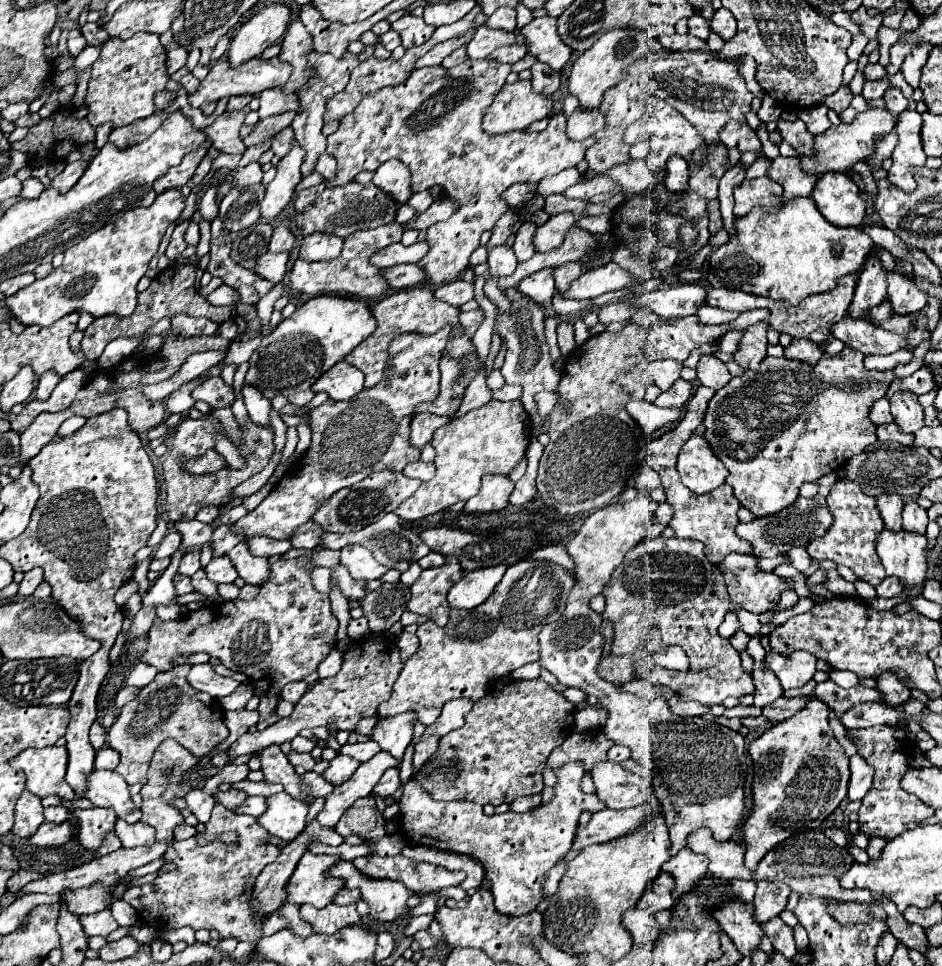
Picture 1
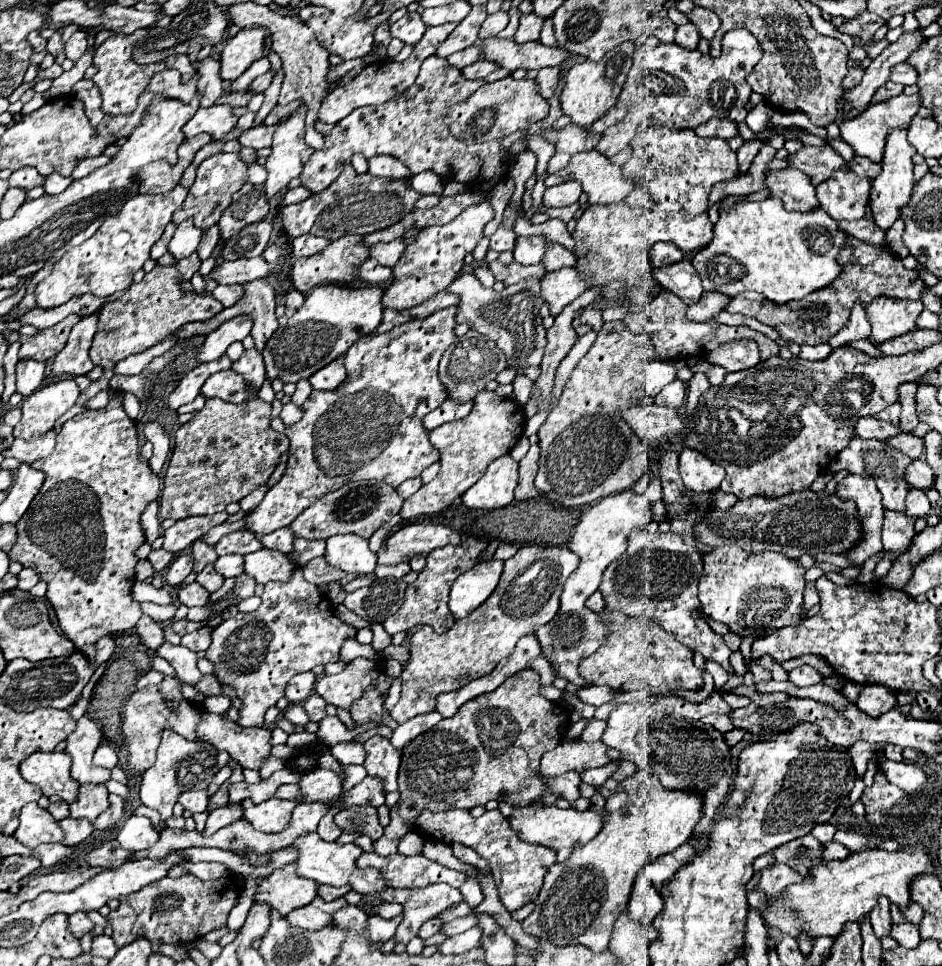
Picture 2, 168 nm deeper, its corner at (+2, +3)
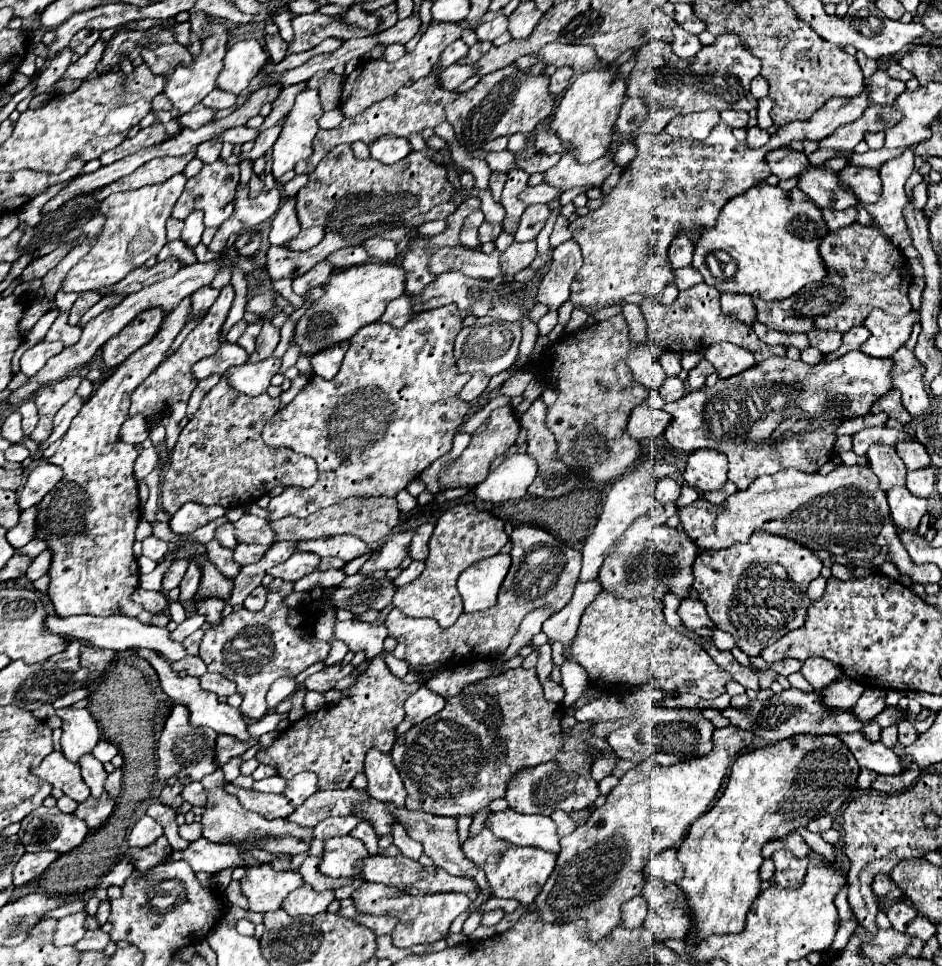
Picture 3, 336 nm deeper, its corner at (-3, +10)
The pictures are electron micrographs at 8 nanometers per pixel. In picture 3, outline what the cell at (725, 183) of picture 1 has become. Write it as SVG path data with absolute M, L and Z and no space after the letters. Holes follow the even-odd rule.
M752 127L752 129L748 129L748 139L746 139L746 143L748 143L748 147L752 147L752 149L760 149L760 147L764 147L766 143L768 143L768 133L764 131L764 129L760 129L760 127Z

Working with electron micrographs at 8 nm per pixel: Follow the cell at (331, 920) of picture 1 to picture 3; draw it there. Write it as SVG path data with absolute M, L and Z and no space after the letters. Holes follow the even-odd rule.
M304 885L304 887L292 891L284 899L282 909L292 917L296 917L296 915L318 915L318 913L324 913L332 901L334 901L334 891L316 893L312 887Z

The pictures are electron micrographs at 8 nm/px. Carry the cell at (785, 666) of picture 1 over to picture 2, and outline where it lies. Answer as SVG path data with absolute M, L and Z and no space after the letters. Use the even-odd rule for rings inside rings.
M805 664L789 672L789 682L793 682L795 686L813 686L813 684L823 682L823 676L819 670Z

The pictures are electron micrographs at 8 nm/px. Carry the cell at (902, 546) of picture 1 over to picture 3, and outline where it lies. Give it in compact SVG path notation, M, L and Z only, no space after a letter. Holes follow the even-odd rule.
M894 487L888 491L890 515L896 531L916 531L922 515L926 513L926 499L914 497L906 487Z

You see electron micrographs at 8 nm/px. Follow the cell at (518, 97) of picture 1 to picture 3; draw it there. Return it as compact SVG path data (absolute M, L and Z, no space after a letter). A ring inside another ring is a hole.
M508 65L484 75L476 87L460 93L458 99L446 107L446 121L454 127L460 145L470 149L480 149L500 135L532 133L554 109L554 97L548 91L548 81L548 75L532 77L524 75L514 65Z

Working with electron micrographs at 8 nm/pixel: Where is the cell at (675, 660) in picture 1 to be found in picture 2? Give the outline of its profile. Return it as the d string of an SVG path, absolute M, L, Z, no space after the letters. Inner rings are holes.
M603 608L597 616L609 632L605 644L601 644L591 656L581 658L579 676L583 680L613 690L649 690L651 694L675 688L699 692L703 688L703 670L693 664L693 652L677 642L673 634L667 634L649 618L631 618L617 610Z

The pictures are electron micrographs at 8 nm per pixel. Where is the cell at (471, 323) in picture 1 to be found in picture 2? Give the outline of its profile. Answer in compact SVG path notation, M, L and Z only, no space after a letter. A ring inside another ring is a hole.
M455 306L443 308L429 318L411 320L407 324L395 326L385 334L361 334L359 340L345 354L347 380L327 392L313 390L311 396L301 406L303 418L285 428L285 434L291 442L289 460L283 478L265 494L263 502L249 512L243 520L235 524L219 524L201 536L203 542L215 544L221 536L245 526L257 534L269 534L279 528L289 526L307 506L323 498L327 492L339 490L343 484L353 480L379 480L397 488L409 478L417 478L427 466L439 462L439 452L429 444L429 432L423 426L423 414L435 410L441 402L447 400L447 388L437 376L437 366L443 352L451 346L455 334Z

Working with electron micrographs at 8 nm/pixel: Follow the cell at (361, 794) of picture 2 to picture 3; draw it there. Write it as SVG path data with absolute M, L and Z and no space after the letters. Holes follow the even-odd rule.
M336 789L336 791L316 791L308 797L296 811L288 817L300 827L316 827L326 817L344 817L352 815L354 807L370 799L366 789Z

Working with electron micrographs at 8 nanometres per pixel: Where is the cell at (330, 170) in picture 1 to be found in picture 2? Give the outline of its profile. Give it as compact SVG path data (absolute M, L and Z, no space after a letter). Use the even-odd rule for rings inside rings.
M241 2L241 4L233 4L225 10L231 18L231 24L243 28L243 24L261 24L269 38L271 38L271 48L281 56L283 60L283 70L285 70L285 80L281 86L281 94L279 94L278 104L287 105L294 100L300 100L303 104L307 104L307 134L305 134L305 142L319 150L323 146L323 134L319 134L313 124L317 120L317 112L321 108L323 98L329 94L329 82L327 82L327 70L329 70L329 52L317 42L313 30L305 24L295 22L293 18L285 18L273 10L269 10L267 6L255 4L255 2Z

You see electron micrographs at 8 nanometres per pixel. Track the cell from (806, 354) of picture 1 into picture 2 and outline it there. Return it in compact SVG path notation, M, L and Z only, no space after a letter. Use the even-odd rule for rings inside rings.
M819 344L819 346L801 346L801 358L805 360L825 360L831 354L831 346L829 344Z

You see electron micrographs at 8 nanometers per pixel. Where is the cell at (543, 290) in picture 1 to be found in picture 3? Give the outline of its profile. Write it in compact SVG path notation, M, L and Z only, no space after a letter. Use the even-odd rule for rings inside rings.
M444 247L436 251L436 255L430 257L430 271L440 275L450 271L462 271L468 277L474 279L494 279L500 271L500 251L482 253L480 249L468 249L468 247Z

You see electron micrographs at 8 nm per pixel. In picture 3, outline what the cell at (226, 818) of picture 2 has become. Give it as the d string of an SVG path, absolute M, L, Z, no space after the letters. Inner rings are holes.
M194 821L192 825L180 825L178 833L180 833L184 839L188 839L188 841L196 841L196 839L202 837L202 825L200 825L198 821Z

